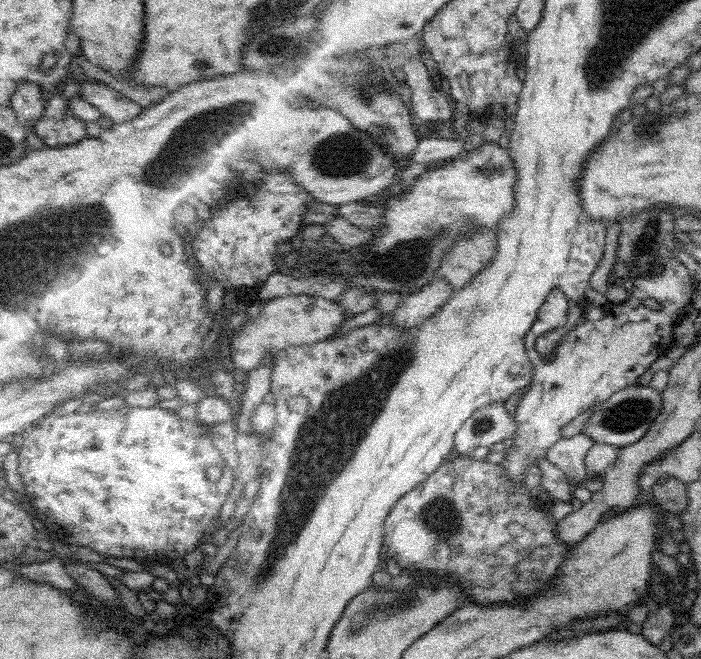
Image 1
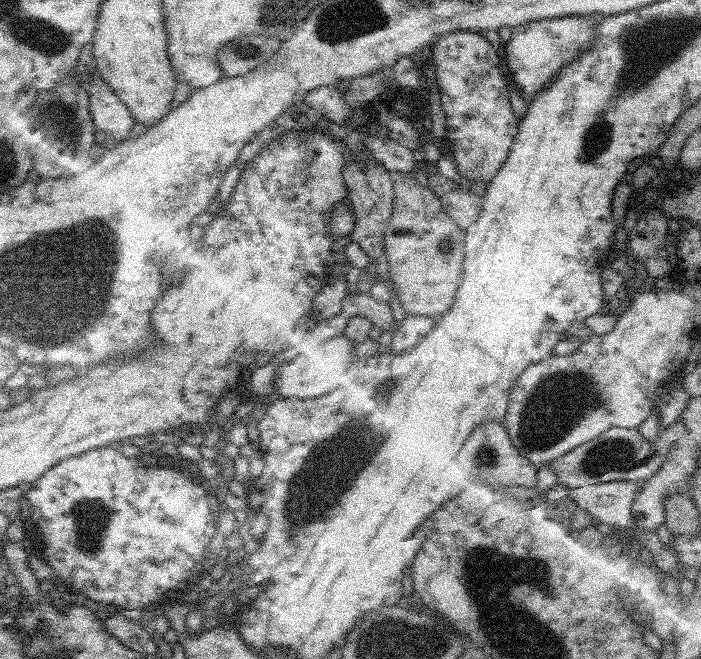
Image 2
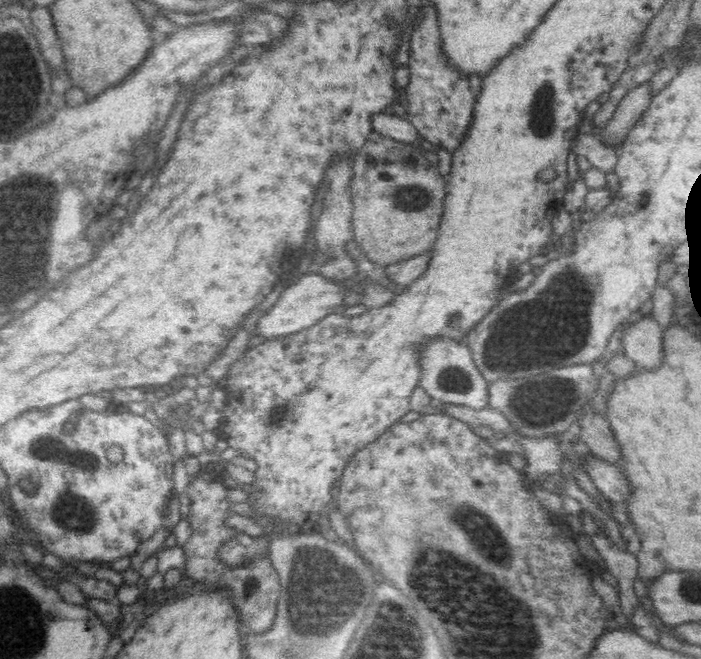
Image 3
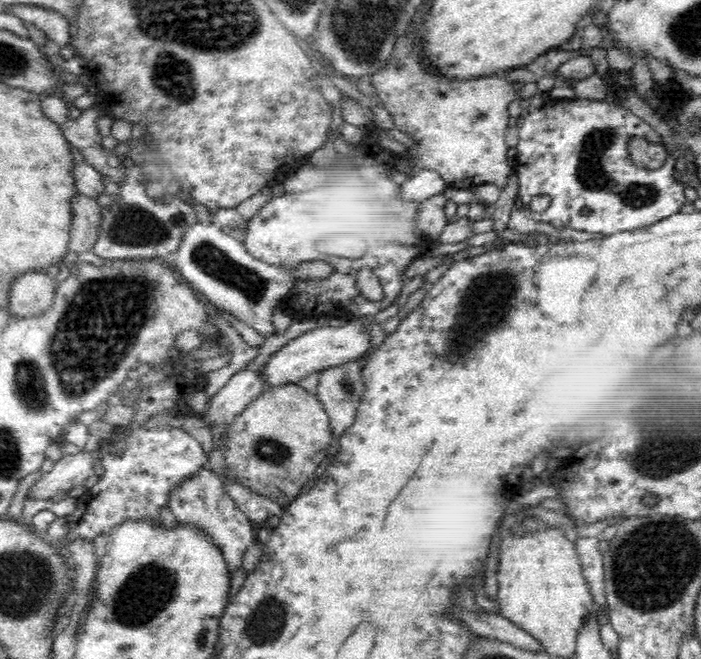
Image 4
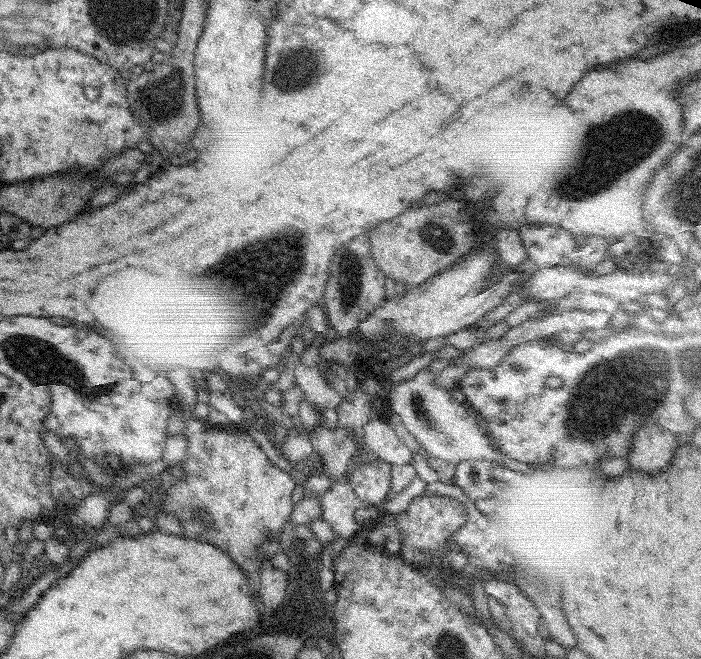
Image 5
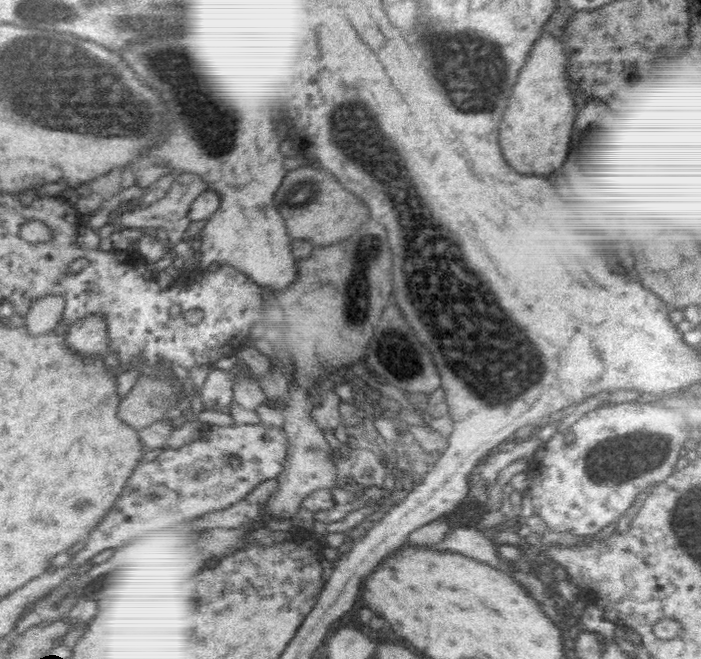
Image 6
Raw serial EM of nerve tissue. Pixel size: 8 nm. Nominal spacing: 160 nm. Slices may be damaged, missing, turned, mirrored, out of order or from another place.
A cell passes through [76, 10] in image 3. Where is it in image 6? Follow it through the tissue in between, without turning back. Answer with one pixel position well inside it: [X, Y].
[535, 132]

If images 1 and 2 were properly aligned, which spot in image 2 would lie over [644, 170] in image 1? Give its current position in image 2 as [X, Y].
[648, 209]

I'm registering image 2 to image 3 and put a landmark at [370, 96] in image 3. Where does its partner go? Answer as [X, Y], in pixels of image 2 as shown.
[403, 151]

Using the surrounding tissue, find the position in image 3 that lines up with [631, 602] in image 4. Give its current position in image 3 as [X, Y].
[13, 42]

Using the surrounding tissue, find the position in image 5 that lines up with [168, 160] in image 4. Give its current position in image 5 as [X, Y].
[477, 555]

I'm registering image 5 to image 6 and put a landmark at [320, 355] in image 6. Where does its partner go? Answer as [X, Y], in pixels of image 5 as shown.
[384, 371]

